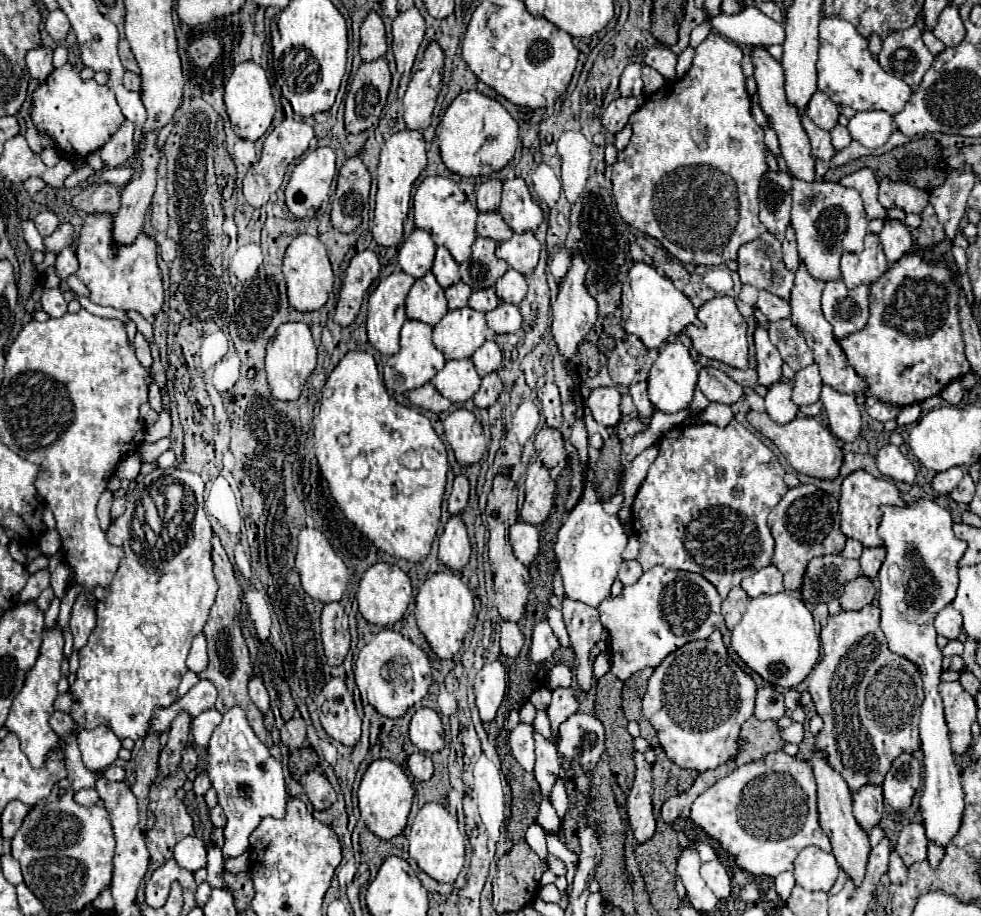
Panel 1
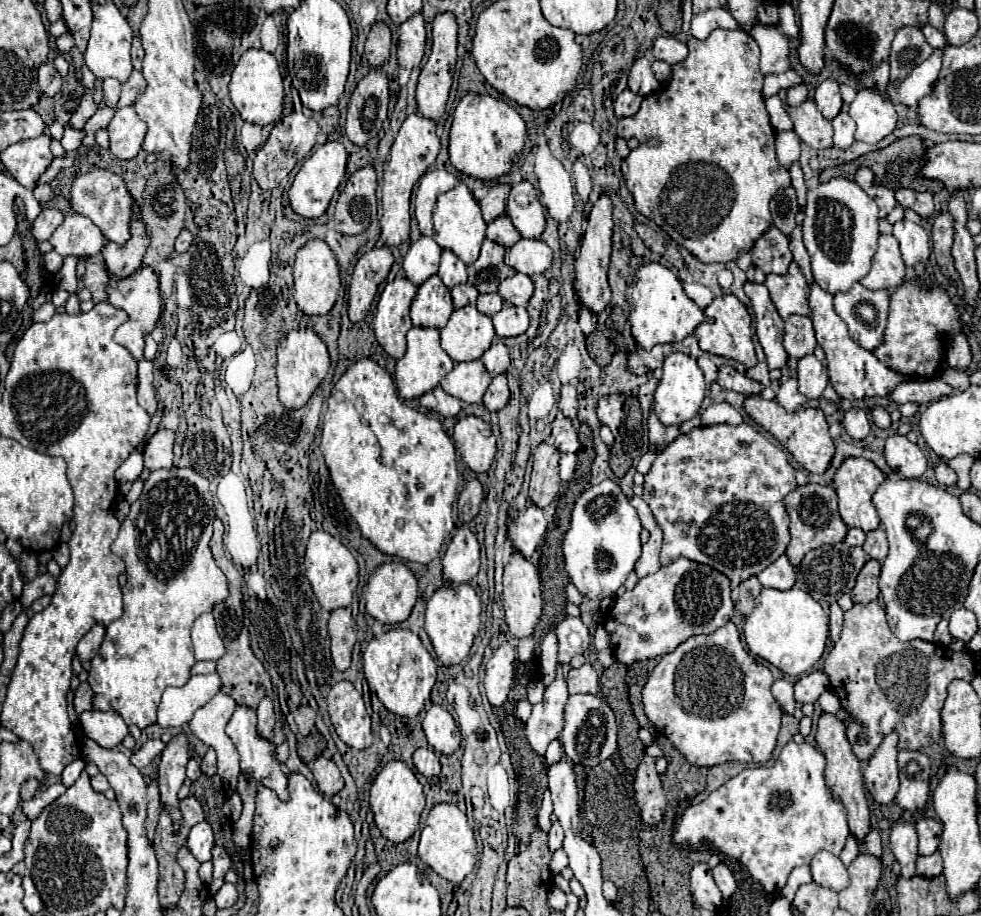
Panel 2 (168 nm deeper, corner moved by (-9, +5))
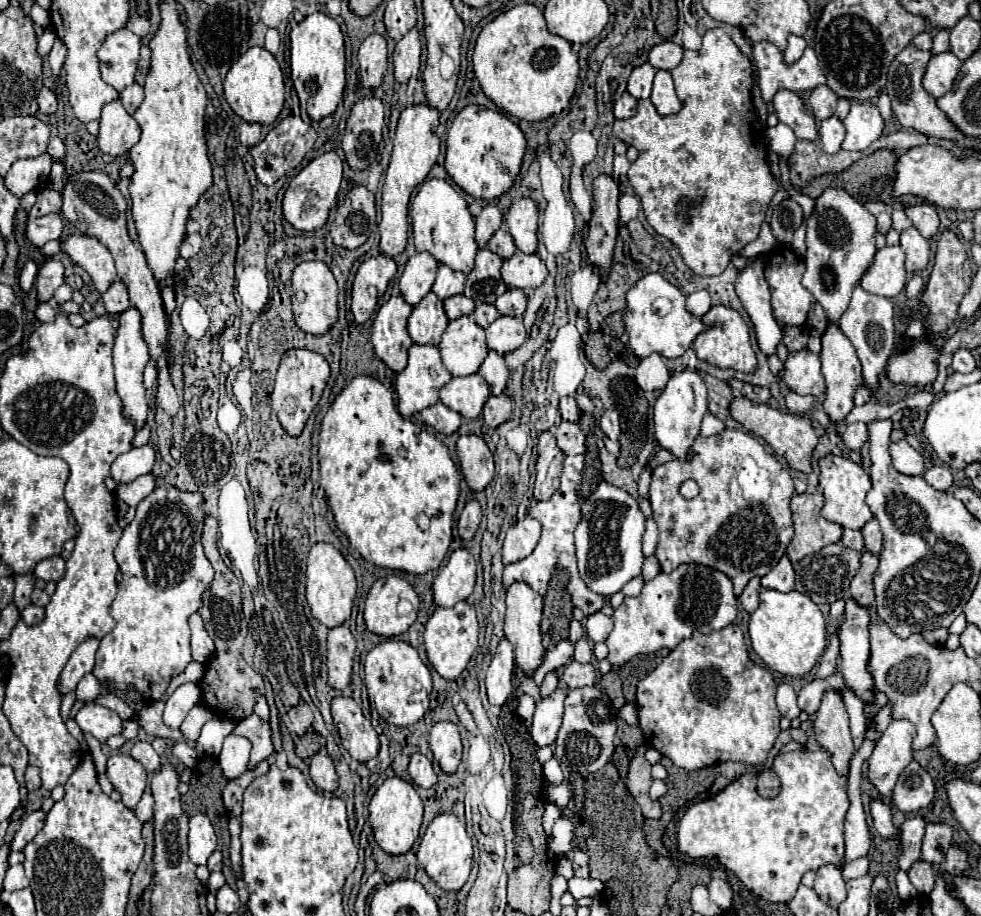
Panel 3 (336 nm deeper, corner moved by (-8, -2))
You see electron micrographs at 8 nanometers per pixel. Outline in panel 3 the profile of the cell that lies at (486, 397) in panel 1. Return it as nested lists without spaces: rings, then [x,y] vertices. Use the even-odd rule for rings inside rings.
[[[502,393],[502,395],[490,395],[490,399],[486,401],[484,405],[484,411],[482,411],[482,417],[484,417],[484,423],[490,427],[490,429],[496,429],[498,425],[502,425],[504,421],[510,421],[514,417],[514,411],[512,411],[512,399]]]

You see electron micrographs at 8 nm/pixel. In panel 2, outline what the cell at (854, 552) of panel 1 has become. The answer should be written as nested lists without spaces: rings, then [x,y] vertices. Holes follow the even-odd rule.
[[[849,528],[845,542],[847,542],[849,546],[863,546],[863,542],[865,542],[865,532],[863,532],[861,528]]]

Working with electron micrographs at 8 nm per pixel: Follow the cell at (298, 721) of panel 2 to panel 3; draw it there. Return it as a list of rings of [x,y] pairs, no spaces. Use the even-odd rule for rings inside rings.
[[[300,703],[300,705],[292,707],[282,720],[291,734],[301,737],[306,733],[306,729],[312,725],[312,711],[306,703]]]

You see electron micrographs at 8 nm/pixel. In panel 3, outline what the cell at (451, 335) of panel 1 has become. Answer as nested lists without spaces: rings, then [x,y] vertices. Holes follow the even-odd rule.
[[[466,315],[448,323],[438,349],[442,353],[444,367],[454,377],[476,373],[488,355],[484,329]]]

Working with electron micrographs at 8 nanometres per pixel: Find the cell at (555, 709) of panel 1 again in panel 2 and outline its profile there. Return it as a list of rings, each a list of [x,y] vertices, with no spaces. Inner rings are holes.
[[[583,664],[577,670],[569,670],[567,674],[569,696],[573,694],[597,694],[599,692],[599,678],[591,664]]]

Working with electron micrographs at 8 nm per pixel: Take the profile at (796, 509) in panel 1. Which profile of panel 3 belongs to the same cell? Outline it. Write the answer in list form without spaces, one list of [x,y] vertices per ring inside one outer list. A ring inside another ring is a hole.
[[[804,493],[792,497],[790,509],[792,509],[796,533],[786,549],[790,561],[800,561],[802,557],[818,553],[822,547],[840,541],[842,527],[826,521],[820,515],[822,505],[824,505],[824,497],[820,493],[814,495]]]

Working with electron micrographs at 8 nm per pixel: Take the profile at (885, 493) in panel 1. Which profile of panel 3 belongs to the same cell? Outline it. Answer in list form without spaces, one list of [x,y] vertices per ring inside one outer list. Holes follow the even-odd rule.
[[[836,455],[820,457],[818,465],[820,465],[820,489],[824,495],[824,507],[820,511],[822,517],[848,529],[862,529],[864,523],[872,519],[872,513],[864,503],[864,497],[872,487],[870,475],[858,463]]]

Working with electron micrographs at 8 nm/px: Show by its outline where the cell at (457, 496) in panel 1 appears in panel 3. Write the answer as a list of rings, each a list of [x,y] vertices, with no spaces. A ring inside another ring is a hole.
[[[478,501],[466,503],[466,507],[458,519],[458,535],[462,541],[470,541],[474,537],[474,533],[478,531],[480,519],[482,519],[482,511],[480,511]]]

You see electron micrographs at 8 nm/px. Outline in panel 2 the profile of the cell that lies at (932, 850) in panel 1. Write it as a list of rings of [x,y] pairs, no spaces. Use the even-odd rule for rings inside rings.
[[[935,852],[931,856],[919,856],[917,858],[917,874],[919,876],[927,876],[927,878],[933,878],[933,876],[939,876],[943,870],[941,866],[941,854]]]

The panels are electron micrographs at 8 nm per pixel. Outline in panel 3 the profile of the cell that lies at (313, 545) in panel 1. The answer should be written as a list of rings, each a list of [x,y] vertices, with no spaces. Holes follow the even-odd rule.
[[[316,543],[310,549],[306,569],[306,601],[310,605],[312,615],[328,629],[342,625],[344,621],[350,619],[354,597],[356,597],[356,577],[348,561],[330,543]]]

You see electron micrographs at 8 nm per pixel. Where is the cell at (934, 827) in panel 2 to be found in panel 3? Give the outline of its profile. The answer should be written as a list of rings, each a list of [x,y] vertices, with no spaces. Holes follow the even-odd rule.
[[[928,823],[922,843],[922,859],[940,865],[952,845],[952,827],[946,823]]]

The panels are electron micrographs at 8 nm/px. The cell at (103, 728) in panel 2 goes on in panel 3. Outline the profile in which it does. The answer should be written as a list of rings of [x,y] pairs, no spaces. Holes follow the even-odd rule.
[[[86,701],[74,719],[82,731],[94,735],[100,743],[122,731],[122,719],[96,701]]]

